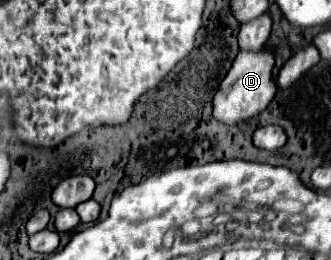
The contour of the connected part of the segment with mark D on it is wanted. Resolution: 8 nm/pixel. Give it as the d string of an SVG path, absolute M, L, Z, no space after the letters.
M266 46L258 52L240 50L230 72L226 74L226 78L222 80L222 84L214 96L214 118L224 124L236 124L240 120L260 114L276 94L276 84L272 80L272 68L274 68L274 50L272 48Z

